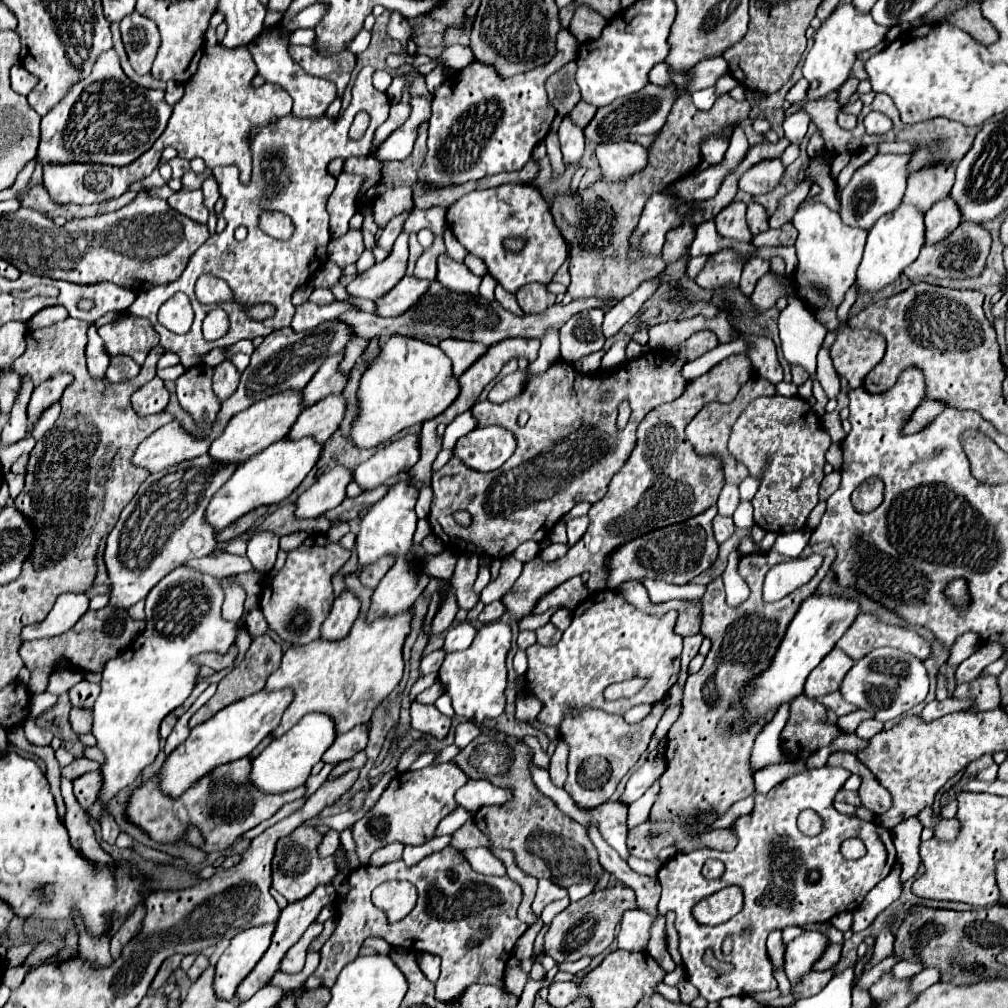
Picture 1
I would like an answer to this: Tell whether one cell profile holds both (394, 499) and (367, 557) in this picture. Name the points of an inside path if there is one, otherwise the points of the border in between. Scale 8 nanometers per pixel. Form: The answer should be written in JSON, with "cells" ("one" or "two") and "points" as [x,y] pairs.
{"cells":"one","points":[[374,553]]}

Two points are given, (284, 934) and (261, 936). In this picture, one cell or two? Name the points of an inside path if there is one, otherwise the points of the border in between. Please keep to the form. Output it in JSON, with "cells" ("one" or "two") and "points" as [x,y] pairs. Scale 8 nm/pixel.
{"cells":"two","points":[[234,1000],[239,984],[249,975],[249,972],[253,970],[271,945],[272,931],[275,929],[275,924]]}

